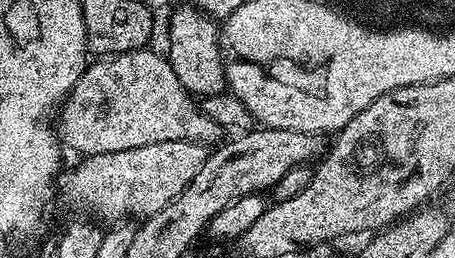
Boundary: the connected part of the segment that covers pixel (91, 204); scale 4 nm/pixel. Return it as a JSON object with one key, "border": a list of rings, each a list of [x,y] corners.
{"border":[[[183,139],[182,141],[158,141],[158,145],[142,145],[138,149],[122,149],[118,153],[90,155],[81,158],[80,164],[73,171],[65,170],[59,176],[58,191],[59,194],[60,191],[64,194],[66,202],[73,203],[80,210],[77,212],[91,213],[97,220],[120,221],[136,214],[135,218],[143,221],[149,215],[158,213],[158,209],[170,205],[170,201],[174,201],[174,197],[178,197],[178,193],[182,193],[182,189],[186,189],[186,185],[194,181],[198,169],[202,169],[208,154],[210,151],[205,144],[191,143]]]}

